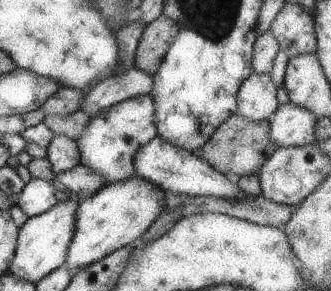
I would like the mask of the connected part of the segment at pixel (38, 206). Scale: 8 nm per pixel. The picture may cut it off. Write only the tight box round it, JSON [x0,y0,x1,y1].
[17,179,60,218]

